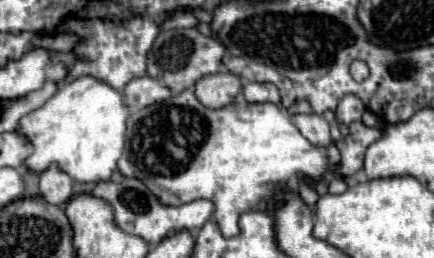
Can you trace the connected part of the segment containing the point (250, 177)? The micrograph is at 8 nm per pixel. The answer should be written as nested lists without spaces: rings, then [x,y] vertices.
[[[192,90],[182,92],[178,96],[172,96],[172,100],[164,100],[160,104],[152,104],[142,110],[134,110],[128,120],[128,152],[122,154],[118,166],[120,172],[128,178],[140,178],[162,204],[180,206],[198,198],[208,198],[216,204],[214,220],[224,232],[224,236],[238,236],[238,218],[240,214],[254,208],[266,194],[272,194],[278,186],[286,186],[290,178],[306,178],[306,180],[322,180],[328,172],[334,176],[340,176],[344,180],[352,178],[356,172],[364,168],[364,152],[366,148],[376,142],[382,136],[382,126],[368,128],[360,120],[350,124],[350,132],[346,138],[334,142],[340,150],[340,162],[330,164],[328,162],[328,150],[324,146],[310,144],[300,130],[290,122],[288,114],[276,106],[276,104],[248,104],[248,102],[236,102],[220,110],[206,108],[200,104],[196,94]]]

